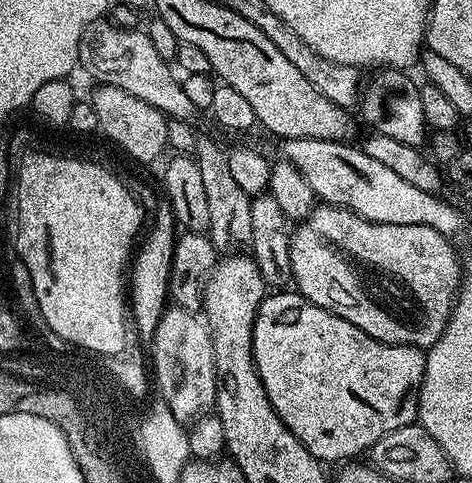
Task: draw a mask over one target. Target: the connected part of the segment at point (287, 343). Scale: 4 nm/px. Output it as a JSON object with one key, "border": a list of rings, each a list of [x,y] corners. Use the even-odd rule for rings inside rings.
{"border":[[[289,290],[274,291],[277,292],[274,296],[273,293],[266,295],[265,301],[259,306],[257,317],[253,323],[253,361],[257,367],[259,378],[267,390],[267,398],[271,398],[271,406],[275,410],[275,414],[279,414],[279,418],[287,426],[287,430],[291,430],[291,434],[295,434],[295,438],[299,438],[299,442],[303,442],[303,446],[307,446],[309,453],[316,460],[322,462],[328,462],[328,460],[349,462],[360,457],[357,456],[360,452],[368,453],[373,444],[379,442],[385,435],[414,423],[417,420],[417,392],[421,388],[423,374],[425,373],[425,352],[413,344],[384,344],[379,342],[375,338],[363,334],[363,330],[359,330],[359,326],[351,326],[351,322],[315,306],[300,292],[296,290],[285,291]]]}

